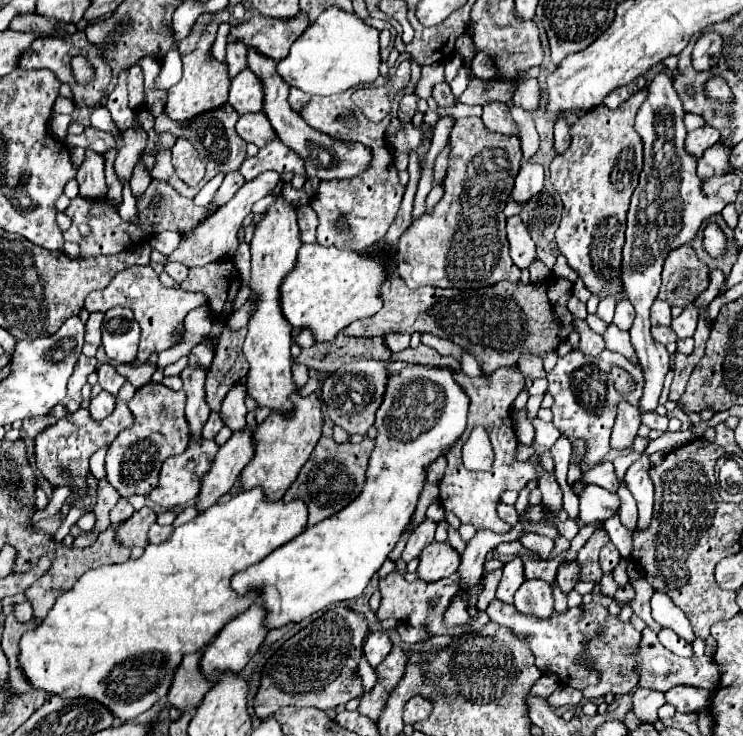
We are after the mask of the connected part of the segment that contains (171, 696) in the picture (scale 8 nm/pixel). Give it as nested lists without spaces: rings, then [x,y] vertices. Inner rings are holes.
[[[202,652],[186,654],[174,674],[174,682],[168,692],[168,702],[178,710],[184,710],[186,706],[198,706],[204,694],[212,688],[212,684],[204,678],[200,670],[200,654]]]

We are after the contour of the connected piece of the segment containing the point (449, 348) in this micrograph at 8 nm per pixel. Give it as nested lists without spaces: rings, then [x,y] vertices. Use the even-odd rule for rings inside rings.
[[[422,334],[422,336],[420,336],[420,340],[422,340],[422,344],[426,344],[426,346],[432,346],[432,348],[436,348],[436,350],[438,350],[441,355],[452,355],[458,361],[464,353],[464,349],[460,346],[454,344],[450,340],[442,340],[442,338],[438,338],[438,336]]]

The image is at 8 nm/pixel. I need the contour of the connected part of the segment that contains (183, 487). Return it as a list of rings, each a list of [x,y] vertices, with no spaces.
[[[214,440],[188,444],[186,452],[172,456],[162,464],[160,482],[148,498],[162,508],[174,508],[194,500],[198,496],[200,478],[210,468],[216,452],[218,446]]]

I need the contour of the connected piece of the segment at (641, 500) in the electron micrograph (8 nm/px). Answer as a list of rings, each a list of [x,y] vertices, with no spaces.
[[[642,454],[640,460],[636,460],[624,476],[624,482],[628,486],[628,490],[632,492],[636,504],[638,504],[638,528],[648,528],[650,518],[652,518],[652,504],[654,504],[654,486],[652,480],[648,478],[648,468],[650,468],[650,460],[648,454]]]

